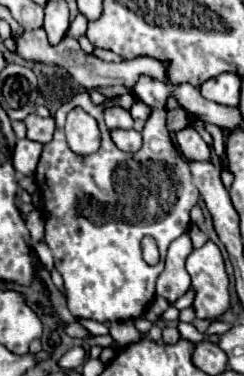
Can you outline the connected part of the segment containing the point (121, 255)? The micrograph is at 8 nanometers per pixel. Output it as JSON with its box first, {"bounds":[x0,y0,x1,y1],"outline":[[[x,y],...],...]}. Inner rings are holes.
{"bounds":[36,92,200,322],"outline":[[[86,92],[76,94],[70,102],[58,108],[54,120],[56,120],[56,132],[52,142],[44,144],[38,168],[36,168],[36,184],[42,190],[42,196],[46,200],[44,204],[44,218],[46,218],[46,244],[50,246],[56,262],[56,270],[64,278],[64,290],[66,290],[66,302],[68,310],[76,318],[92,318],[96,322],[114,322],[114,320],[136,320],[146,306],[154,298],[156,290],[156,278],[164,270],[164,258],[166,250],[172,240],[182,236],[190,228],[190,210],[196,206],[200,194],[192,182],[190,166],[182,158],[182,154],[176,150],[172,136],[166,128],[166,110],[152,110],[152,114],[146,120],[146,126],[142,130],[144,144],[138,152],[122,152],[114,146],[110,140],[110,132],[104,124],[104,106],[132,106],[136,102],[134,94],[128,92],[116,100],[104,102],[100,106],[94,106],[90,96]],[[80,106],[84,112],[88,112],[92,118],[96,118],[100,132],[102,132],[102,148],[88,156],[74,154],[64,136],[64,118],[74,108]],[[144,236],[152,236],[158,242],[160,248],[160,262],[156,266],[148,266],[142,260],[140,252],[140,240]]]}

